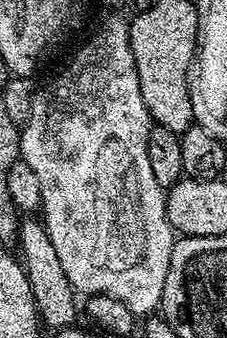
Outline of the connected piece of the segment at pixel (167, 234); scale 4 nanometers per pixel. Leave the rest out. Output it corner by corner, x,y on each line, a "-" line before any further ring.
110,17
73,54
72,61
45,88
37,90
32,113
22,124
20,154
38,178
42,223
75,291
88,296
109,295
124,303
136,318
147,318
160,308
174,229
168,221
166,189
158,186
150,167
148,139
153,123
146,102
142,102
128,25
127,19

